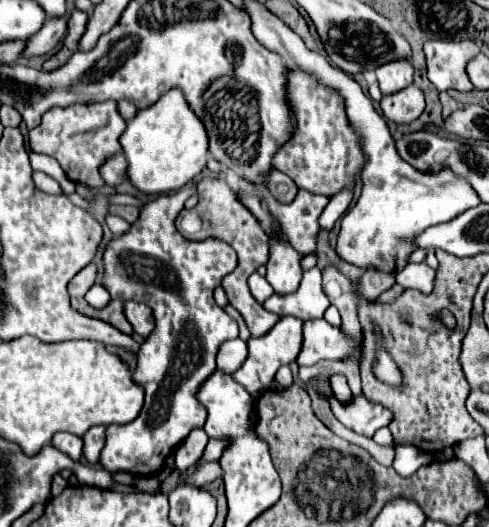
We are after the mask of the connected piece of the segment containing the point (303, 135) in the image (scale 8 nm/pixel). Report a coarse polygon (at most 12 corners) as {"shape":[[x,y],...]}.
{"shape":[[288,70],[294,132],[272,166],[334,196],[366,166],[342,96]]}

